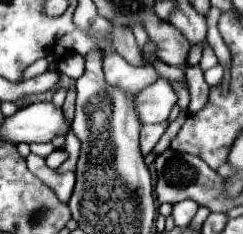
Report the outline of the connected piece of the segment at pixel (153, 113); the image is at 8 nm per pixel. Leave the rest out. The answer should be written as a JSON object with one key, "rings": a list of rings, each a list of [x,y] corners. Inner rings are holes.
{"rings":[[[158,79],[156,83],[142,89],[136,97],[136,111],[142,123],[162,123],[168,119],[178,95],[168,79]]]}

